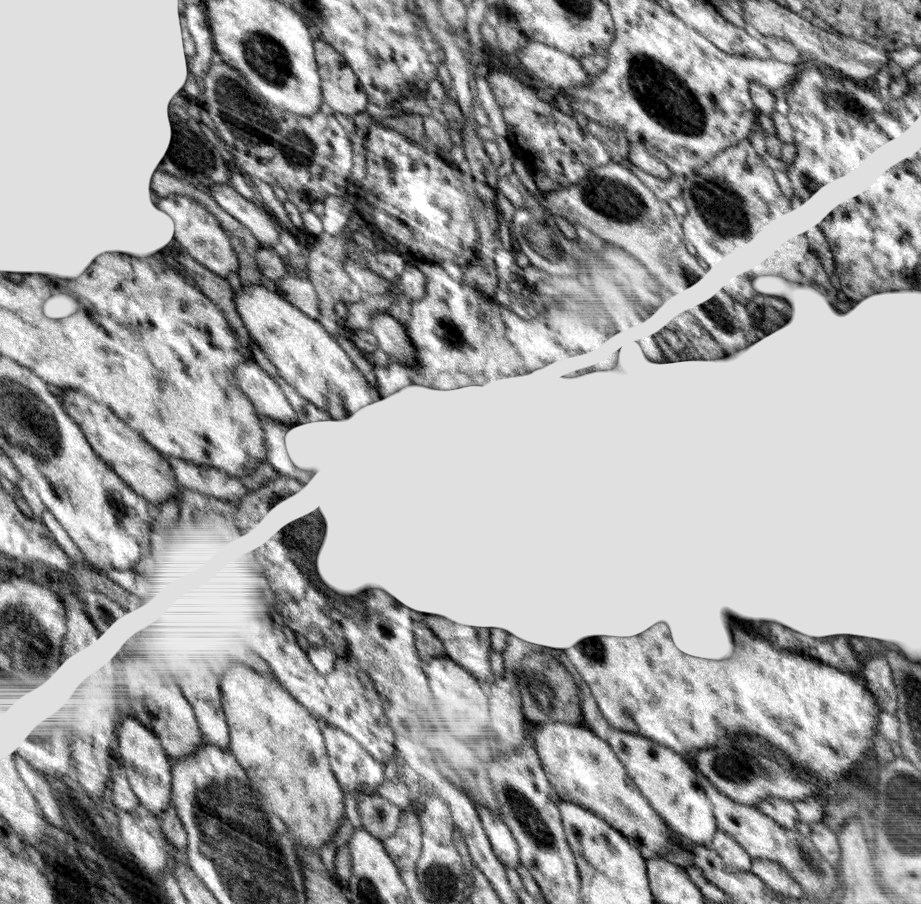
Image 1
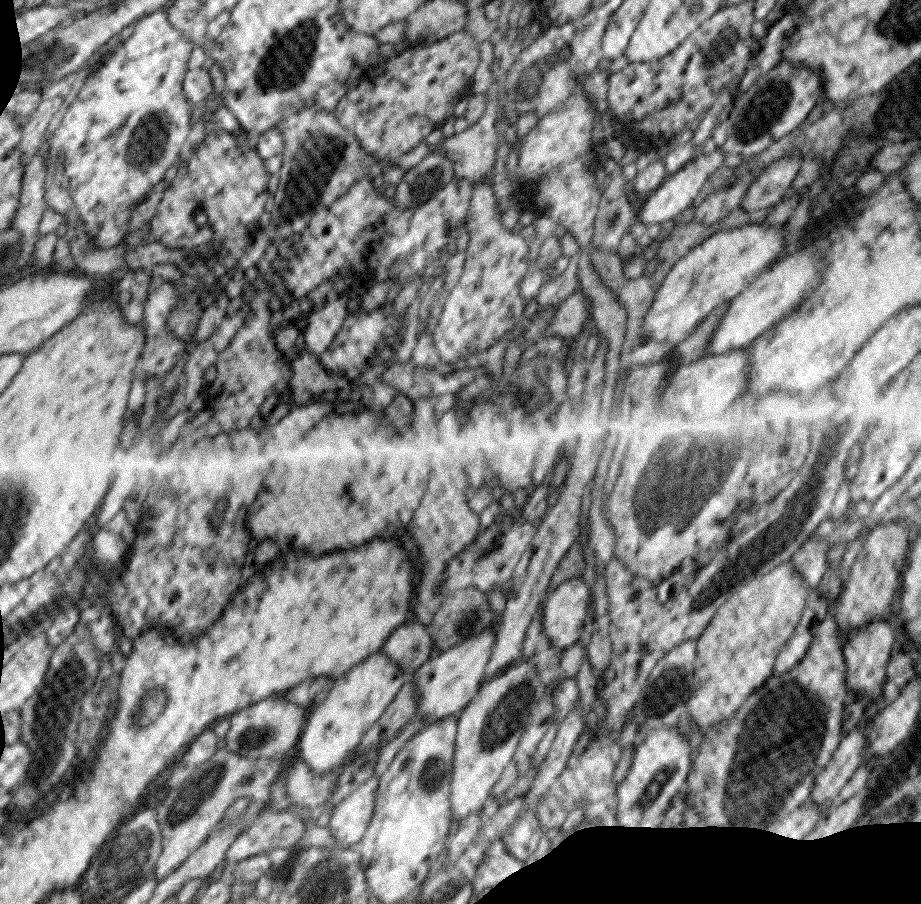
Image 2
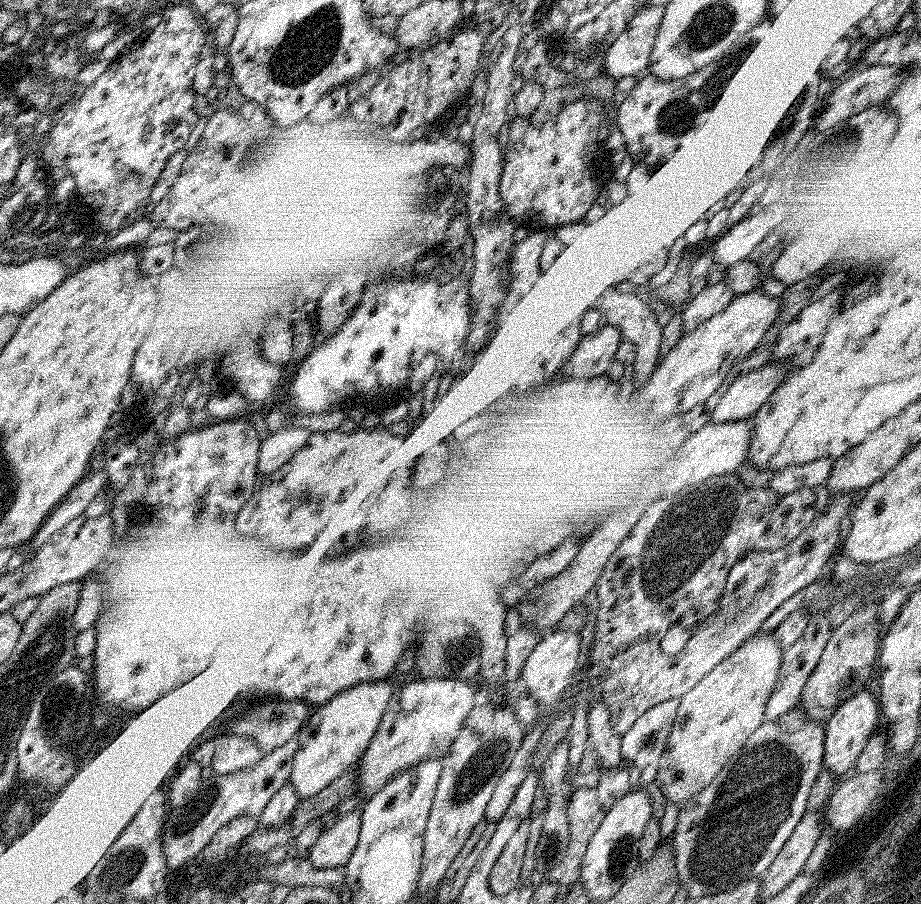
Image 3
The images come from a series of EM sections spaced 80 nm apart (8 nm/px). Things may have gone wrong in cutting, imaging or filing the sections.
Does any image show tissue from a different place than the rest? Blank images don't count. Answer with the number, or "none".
none

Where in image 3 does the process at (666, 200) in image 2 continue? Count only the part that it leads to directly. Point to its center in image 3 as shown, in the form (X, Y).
(736, 245)

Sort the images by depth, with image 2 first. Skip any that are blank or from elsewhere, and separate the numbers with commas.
2, 3, 1

